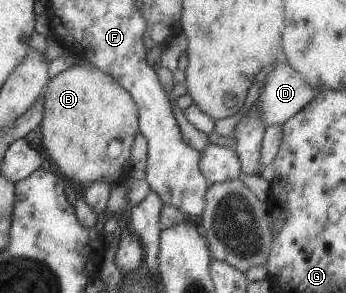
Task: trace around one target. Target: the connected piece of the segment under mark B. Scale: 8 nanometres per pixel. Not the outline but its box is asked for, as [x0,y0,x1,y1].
[41,61,140,192]

